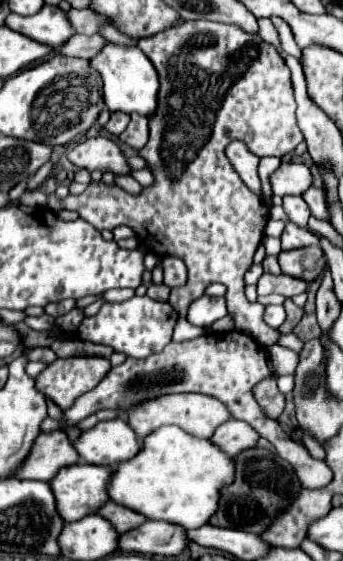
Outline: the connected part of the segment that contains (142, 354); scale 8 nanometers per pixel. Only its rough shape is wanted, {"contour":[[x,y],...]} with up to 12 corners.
{"contour":[[134,296],[84,318],[78,338],[146,358],[170,342],[178,314]]}

